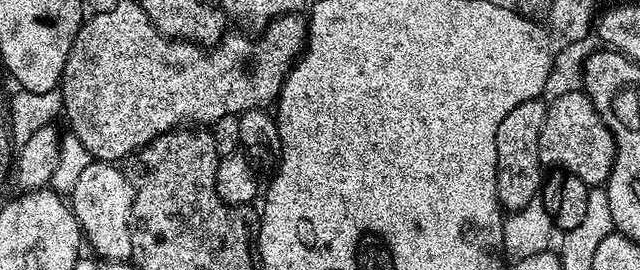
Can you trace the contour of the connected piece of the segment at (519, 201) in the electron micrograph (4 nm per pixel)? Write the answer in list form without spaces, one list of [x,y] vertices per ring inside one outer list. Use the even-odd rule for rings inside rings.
[[[543,99],[517,103],[497,127],[497,195],[499,204],[507,213],[529,207],[533,199],[540,196],[545,180],[545,167],[539,158],[541,123],[545,123],[548,102]]]

